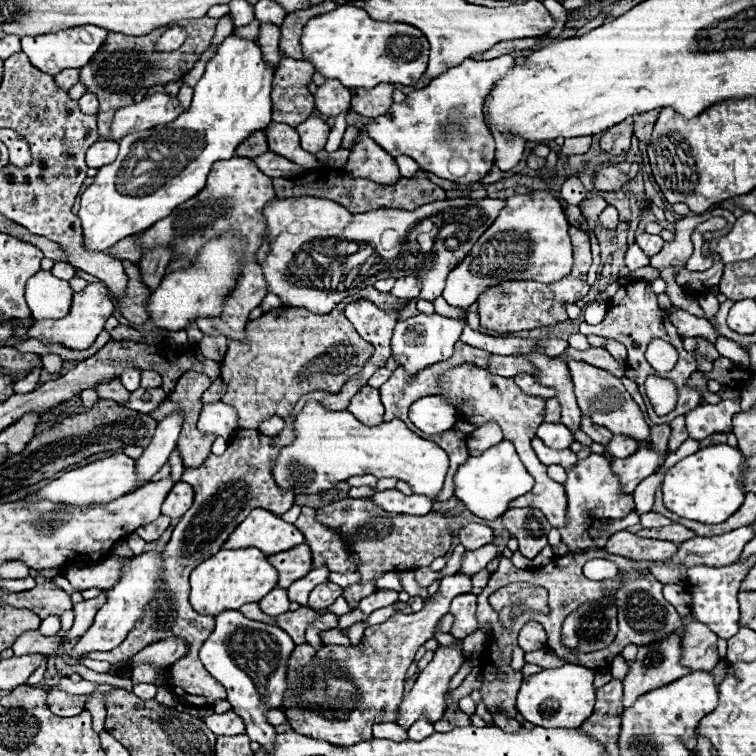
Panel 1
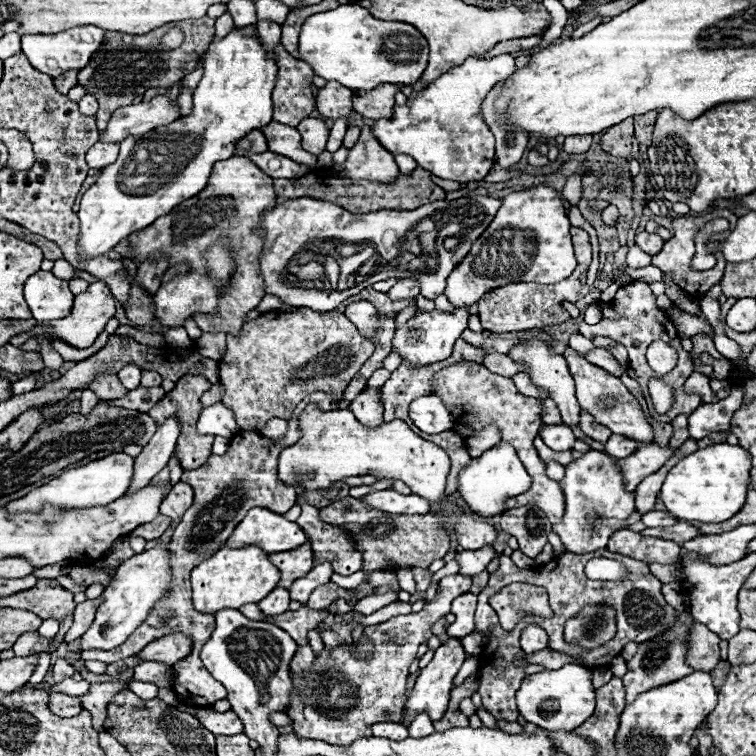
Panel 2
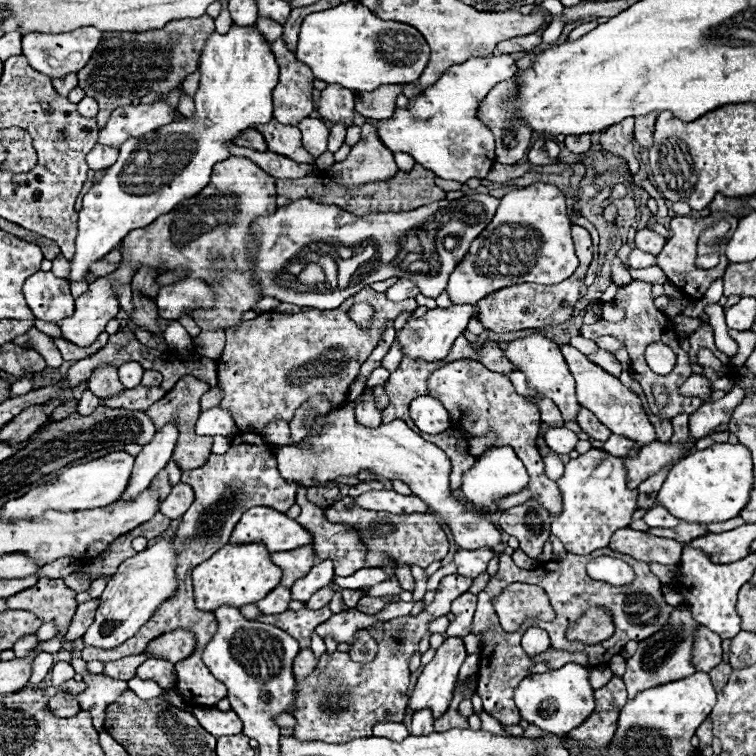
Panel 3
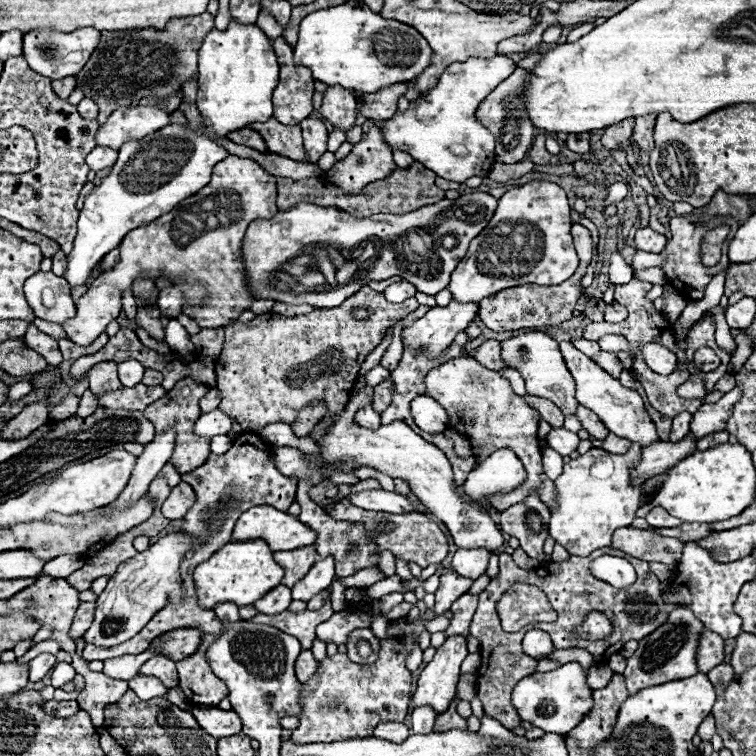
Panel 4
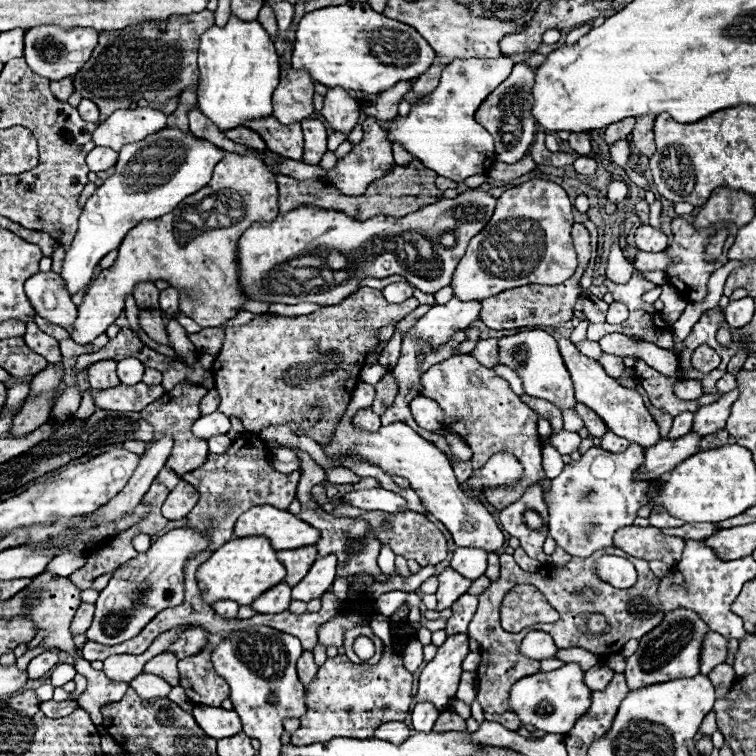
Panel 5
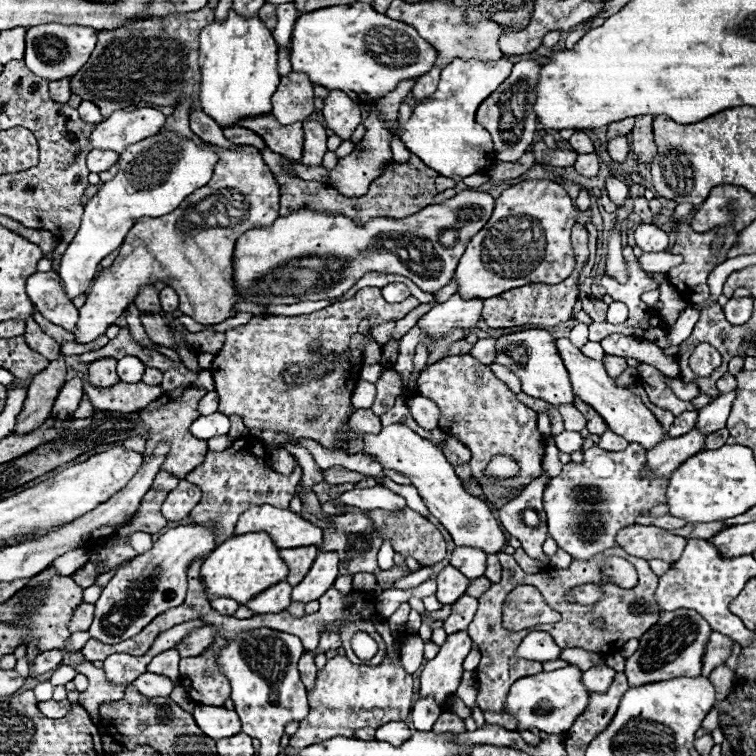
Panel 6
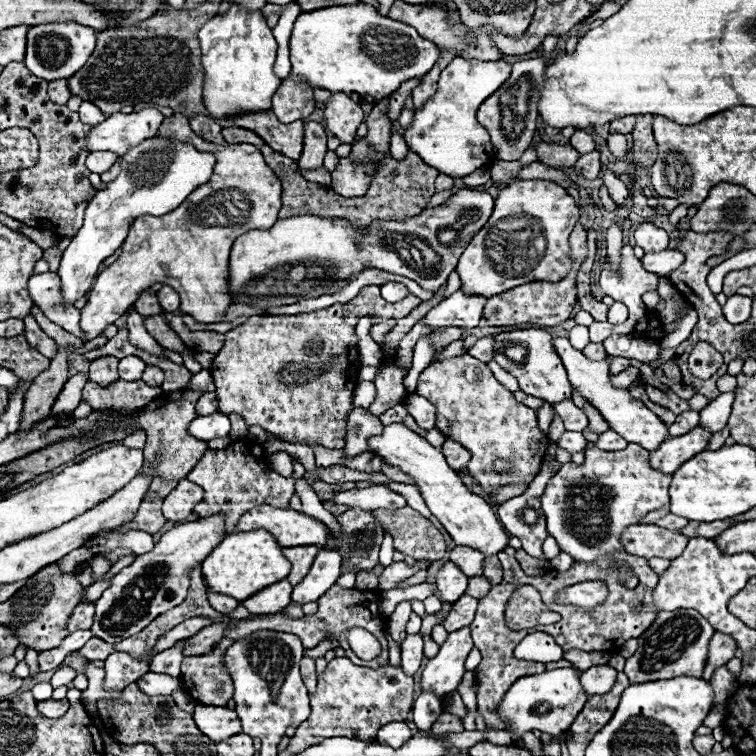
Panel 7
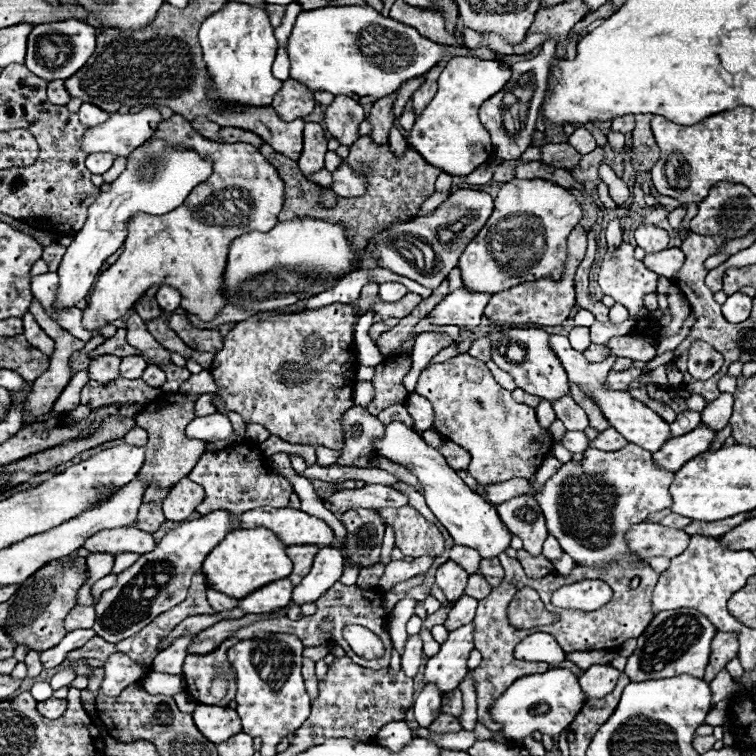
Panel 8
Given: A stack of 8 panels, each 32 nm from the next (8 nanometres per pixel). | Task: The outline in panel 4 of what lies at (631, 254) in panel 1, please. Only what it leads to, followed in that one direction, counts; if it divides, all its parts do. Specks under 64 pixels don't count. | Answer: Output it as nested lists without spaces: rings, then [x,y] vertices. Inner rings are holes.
[[[636,250],[636,254],[632,256],[634,270],[646,270],[646,268],[662,268],[662,256],[660,254],[650,254],[650,252],[642,252]]]

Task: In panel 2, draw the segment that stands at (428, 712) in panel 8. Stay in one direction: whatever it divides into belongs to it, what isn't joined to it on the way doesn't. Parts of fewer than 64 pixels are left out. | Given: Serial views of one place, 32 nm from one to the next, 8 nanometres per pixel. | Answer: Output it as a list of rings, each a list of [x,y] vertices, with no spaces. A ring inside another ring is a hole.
[[[418,714],[418,716],[412,720],[408,732],[410,732],[412,738],[422,738],[422,736],[426,736],[426,734],[432,734],[434,728],[432,728],[430,716],[428,716],[428,714]]]

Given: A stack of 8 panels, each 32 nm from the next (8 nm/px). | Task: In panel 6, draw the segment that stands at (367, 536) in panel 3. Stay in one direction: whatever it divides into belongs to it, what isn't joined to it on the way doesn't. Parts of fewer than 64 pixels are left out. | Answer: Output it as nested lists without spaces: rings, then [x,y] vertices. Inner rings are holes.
[[[402,508],[402,510],[396,510],[396,512],[372,510],[370,518],[372,518],[374,526],[378,528],[380,536],[392,540],[392,546],[394,546],[396,552],[400,552],[404,556],[412,556],[424,566],[432,566],[432,564],[444,560],[444,556],[446,556],[446,542],[444,542],[440,530],[432,522],[428,522],[428,518],[424,518],[422,514],[418,514],[418,512],[410,510],[410,508]]]

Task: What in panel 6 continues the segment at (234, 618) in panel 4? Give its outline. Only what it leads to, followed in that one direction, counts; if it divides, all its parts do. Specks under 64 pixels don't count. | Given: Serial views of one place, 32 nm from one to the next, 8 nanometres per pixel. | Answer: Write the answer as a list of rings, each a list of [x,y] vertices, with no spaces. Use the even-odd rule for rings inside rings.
[[[212,598],[210,606],[214,606],[214,610],[218,610],[224,616],[232,616],[238,608],[238,602],[234,602],[232,598]]]

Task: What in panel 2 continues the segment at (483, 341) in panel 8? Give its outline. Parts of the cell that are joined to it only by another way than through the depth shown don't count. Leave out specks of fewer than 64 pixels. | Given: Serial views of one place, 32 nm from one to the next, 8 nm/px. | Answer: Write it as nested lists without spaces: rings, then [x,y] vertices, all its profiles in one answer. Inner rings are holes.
[[[486,350],[484,366],[490,372],[500,374],[500,376],[512,376],[516,372],[524,372],[524,366],[520,362],[514,362],[506,354],[500,354],[500,352],[494,352],[494,350]]]

